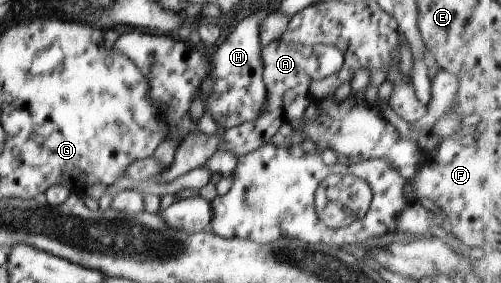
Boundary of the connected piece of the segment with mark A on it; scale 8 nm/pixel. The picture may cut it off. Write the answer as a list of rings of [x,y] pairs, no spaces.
[[[282,39],[272,41],[261,49],[263,60],[263,81],[267,89],[267,103],[259,117],[235,127],[226,129],[220,139],[218,149],[229,151],[237,158],[257,151],[259,147],[271,142],[271,137],[279,131],[283,123],[291,123],[293,119],[304,119],[304,114],[311,103],[315,103],[309,91],[312,81],[336,74],[344,62],[344,55],[330,45],[305,46],[285,43]]]

